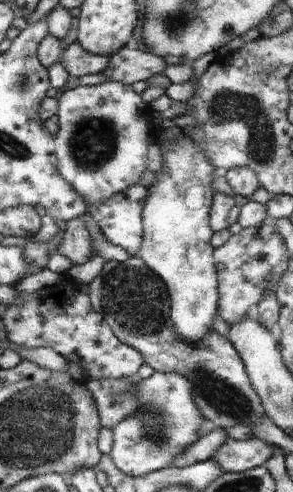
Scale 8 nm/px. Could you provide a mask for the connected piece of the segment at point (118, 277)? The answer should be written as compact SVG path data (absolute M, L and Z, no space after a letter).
M129 257L124 262L104 262L100 272L86 286L88 287L89 302L94 302L94 311L105 319L115 338L134 350L138 350L144 363L150 366L154 372L176 372L176 374L180 372L180 376L186 376L186 380L190 382L190 390L193 391L194 404L200 410L202 418L206 418L208 426L228 429L240 424L251 428L256 419L265 416L260 398L246 375L246 368L230 342L213 330L210 330L210 334L206 334L204 341L194 342L194 344L186 344L186 342L174 338L174 330L170 326L169 298L165 286L141 259Z

